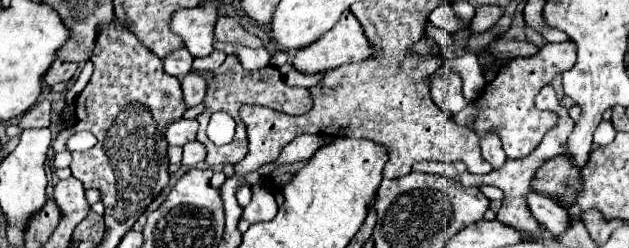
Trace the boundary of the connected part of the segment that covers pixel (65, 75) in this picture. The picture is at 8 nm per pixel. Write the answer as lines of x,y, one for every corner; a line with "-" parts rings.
56,61
50,69
48,69
48,75
44,75
44,83
46,85
54,85
54,83
60,83
60,81
72,81
74,73
78,71
78,63
66,63
66,61

